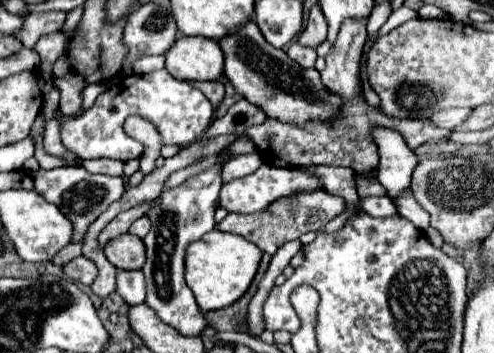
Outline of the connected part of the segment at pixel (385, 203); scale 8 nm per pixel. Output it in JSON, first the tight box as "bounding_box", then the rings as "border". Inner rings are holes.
{"bounding_box":[361,197,399,217],"border":[[[369,197],[361,201],[361,209],[373,217],[395,217],[399,215],[395,203],[389,197]]]}

